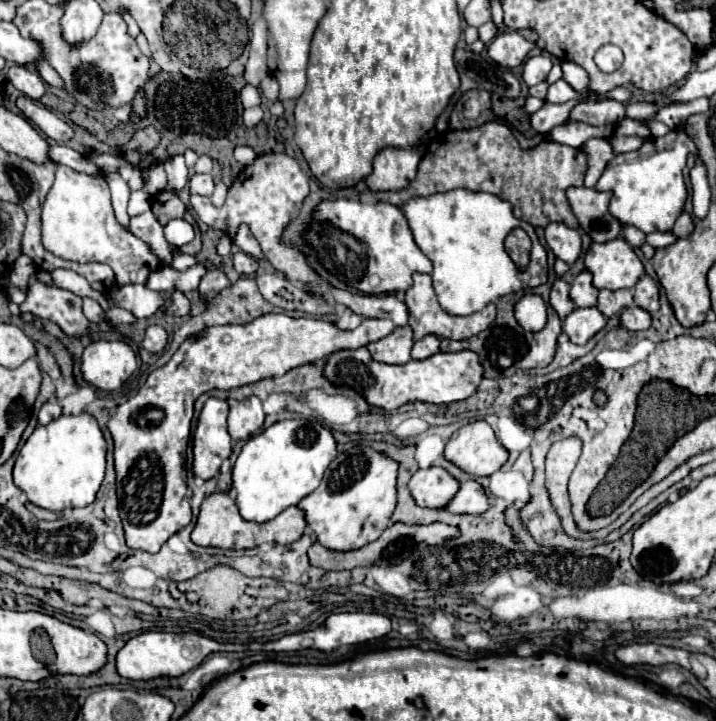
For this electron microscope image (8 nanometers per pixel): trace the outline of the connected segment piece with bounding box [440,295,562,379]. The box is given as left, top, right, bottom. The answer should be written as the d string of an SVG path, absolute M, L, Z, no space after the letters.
M506 295L504 299L498 301L498 315L496 321L480 335L466 339L466 341L450 341L442 339L440 341L440 351L442 353L456 353L456 351L474 351L478 355L480 365L484 367L484 379L498 379L502 375L512 375L518 369L534 369L534 367L546 367L556 351L556 339L562 331L560 319L556 311L548 305L548 323L542 331L538 333L524 333L524 329L516 323L514 319L514 295Z

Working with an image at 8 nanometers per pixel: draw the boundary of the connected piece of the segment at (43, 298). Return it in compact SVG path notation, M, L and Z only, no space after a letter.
M36 273L30 275L32 277L32 289L28 289L28 297L32 297L32 313L34 315L44 315L48 311L48 321L60 325L64 329L64 333L68 337L82 337L88 333L88 325L90 321L84 317L82 313L82 299L78 295L74 295L72 291L66 291L66 289L58 289L54 285L44 285L36 279Z

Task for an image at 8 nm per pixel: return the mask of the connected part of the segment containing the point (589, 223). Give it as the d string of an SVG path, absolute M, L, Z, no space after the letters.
M570 187L566 191L566 197L574 215L580 221L580 227L592 237L592 241L604 243L620 235L622 227L618 219L608 213L608 203L612 195L588 187Z

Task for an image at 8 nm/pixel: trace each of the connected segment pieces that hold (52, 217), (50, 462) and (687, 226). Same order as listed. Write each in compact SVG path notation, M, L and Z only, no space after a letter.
M58 165L56 181L42 205L42 245L60 259L78 263L108 263L114 269L118 287L146 283L150 273L160 267L160 259L152 253L150 245L134 237L116 221L106 177L102 173L96 177L80 175L64 165Z
M88 413L62 415L60 419L48 425L38 425L34 433L28 437L14 463L14 483L26 493L30 503L58 513L66 507L86 507L94 501L100 483L104 479L104 465L106 465L106 441L102 437L96 419Z
M682 213L682 215L676 219L676 223L674 223L674 227L672 227L672 233L674 233L676 237L688 237L692 231L694 231L692 217L690 217L688 213Z

